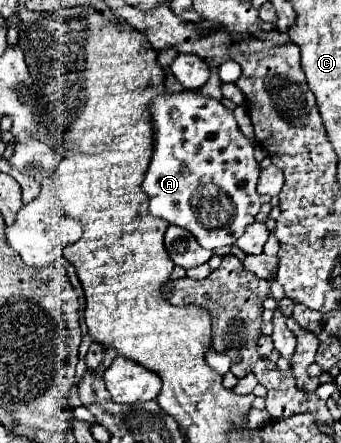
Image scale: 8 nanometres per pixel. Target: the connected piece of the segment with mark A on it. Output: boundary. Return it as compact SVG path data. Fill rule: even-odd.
M185 91L153 99L151 119L155 149L143 181L151 215L189 229L205 249L235 245L259 213L261 201L255 187L261 169L253 157L251 141L241 133L233 113L199 91ZM203 187L219 191L199 191Z

